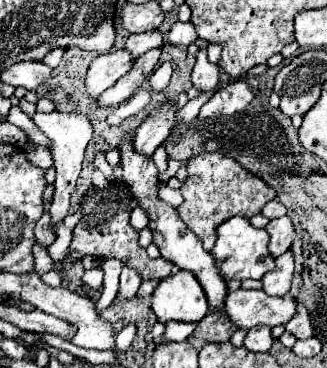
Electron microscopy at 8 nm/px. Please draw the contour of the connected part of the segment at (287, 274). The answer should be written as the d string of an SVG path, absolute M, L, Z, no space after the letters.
M286 252L286 254L278 256L276 258L276 268L262 276L262 284L264 284L262 290L268 296L286 296L286 292L290 290L292 272L294 272L292 252Z

